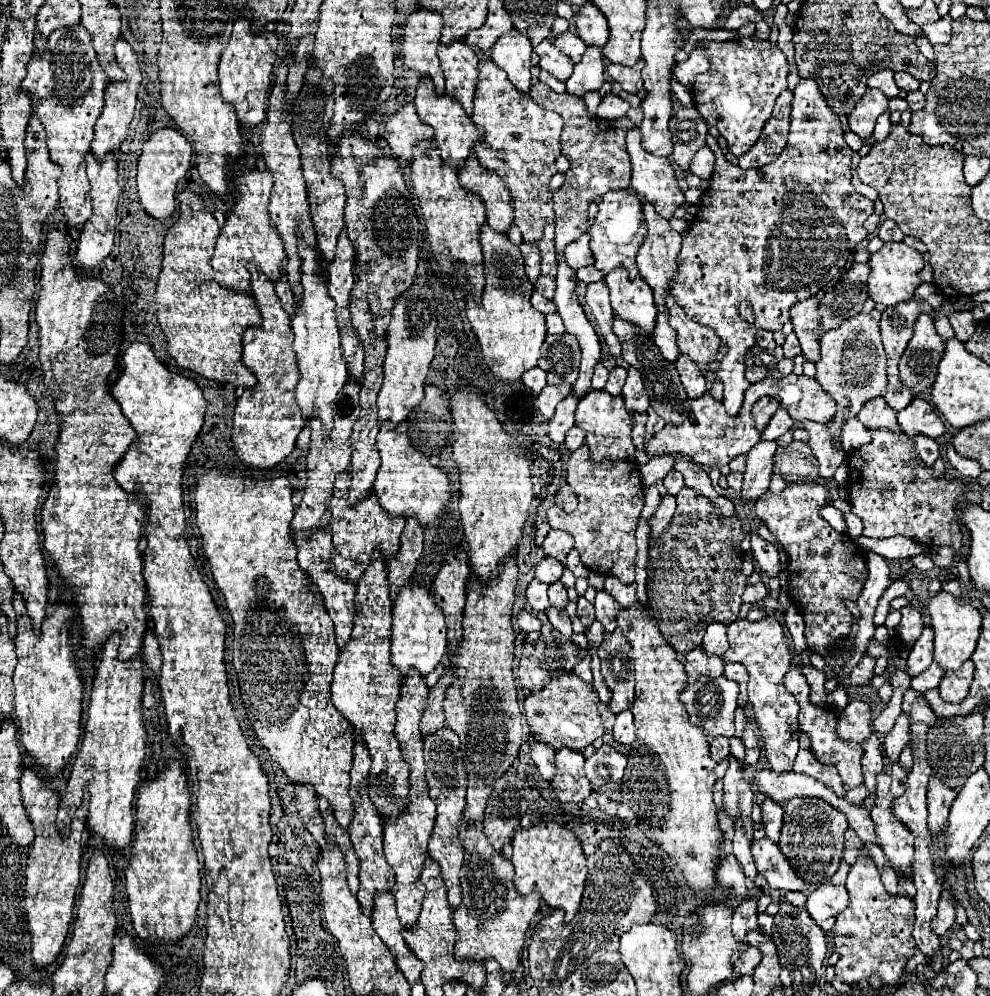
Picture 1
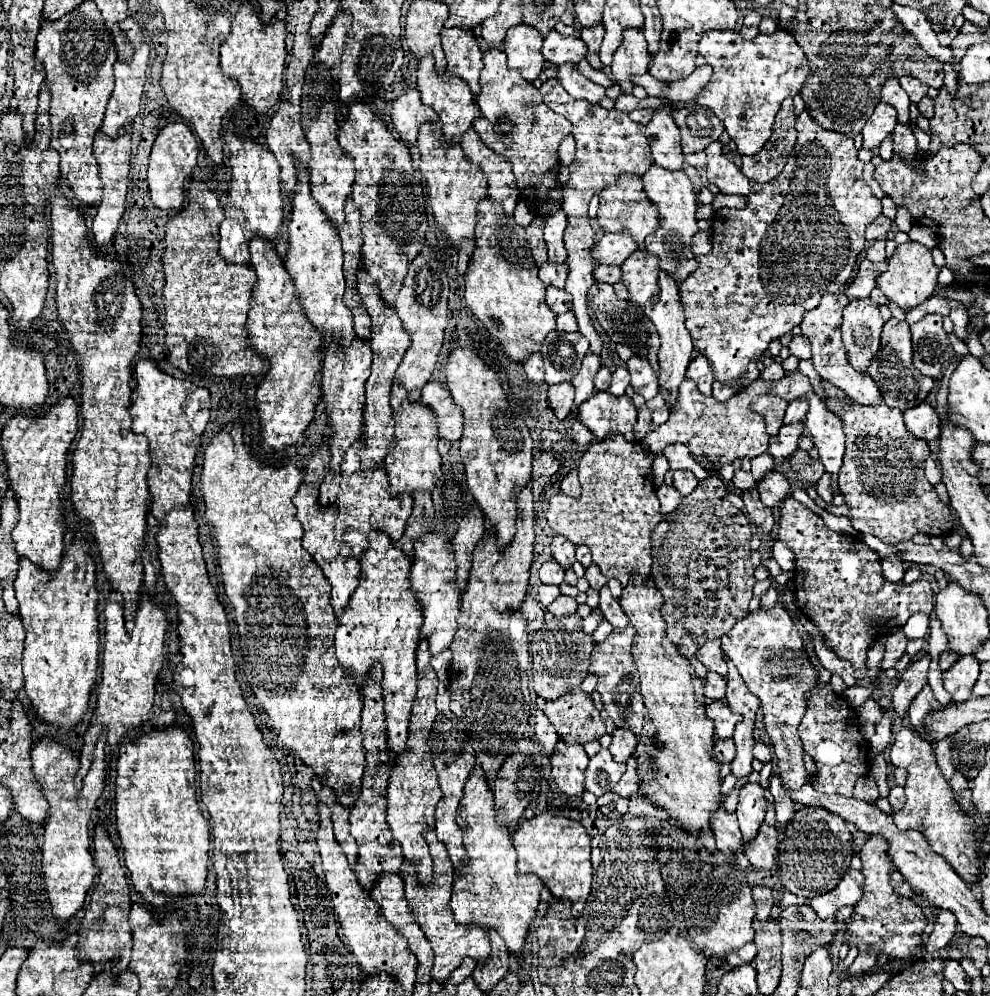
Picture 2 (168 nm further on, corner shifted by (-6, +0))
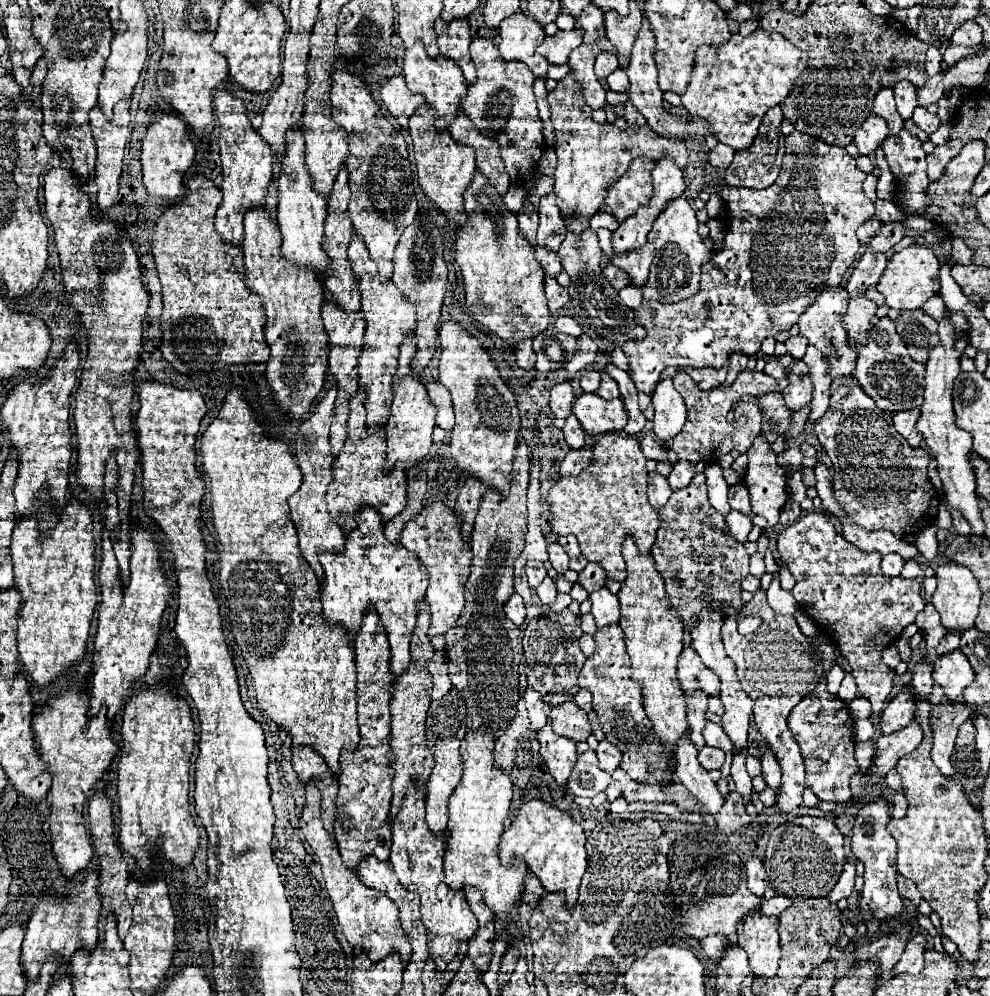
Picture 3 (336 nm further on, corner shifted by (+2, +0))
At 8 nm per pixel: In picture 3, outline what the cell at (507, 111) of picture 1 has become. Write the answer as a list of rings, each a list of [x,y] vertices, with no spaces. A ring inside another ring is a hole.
[[[489,39],[471,41],[471,59],[477,69],[477,81],[467,87],[461,107],[477,127],[485,127],[485,137],[491,137],[499,143],[505,171],[511,179],[517,179],[519,170],[537,169],[545,151],[543,123],[539,119],[533,93],[535,75],[521,61],[505,61],[497,45]]]

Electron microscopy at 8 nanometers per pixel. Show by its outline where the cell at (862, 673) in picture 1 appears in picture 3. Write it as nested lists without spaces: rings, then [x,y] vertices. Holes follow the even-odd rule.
[[[889,645],[883,653],[883,663],[887,663],[891,669],[895,669],[899,663],[901,663],[901,657],[897,653],[897,647],[895,645]]]

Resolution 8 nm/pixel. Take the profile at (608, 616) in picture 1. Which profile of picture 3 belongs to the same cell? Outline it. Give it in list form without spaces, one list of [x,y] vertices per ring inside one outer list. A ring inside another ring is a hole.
[[[607,587],[591,593],[589,601],[593,603],[591,615],[595,617],[595,623],[599,627],[613,625],[619,621],[619,601],[615,595],[611,595],[611,591]]]

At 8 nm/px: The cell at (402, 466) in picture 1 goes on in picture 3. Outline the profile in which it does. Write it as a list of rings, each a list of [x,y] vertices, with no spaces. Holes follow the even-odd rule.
[[[409,371],[407,375],[393,377],[393,405],[391,417],[387,421],[387,461],[385,469],[391,469],[395,463],[405,465],[405,469],[419,465],[431,447],[431,431],[435,427],[435,405],[431,403],[427,389],[417,373]]]

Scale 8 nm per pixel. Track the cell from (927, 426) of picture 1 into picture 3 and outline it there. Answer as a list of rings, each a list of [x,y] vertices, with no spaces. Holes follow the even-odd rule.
[[[909,409],[909,411],[897,411],[893,413],[893,425],[897,429],[897,433],[911,445],[911,447],[919,447],[921,445],[921,435],[917,433],[917,423],[919,419],[919,409]]]

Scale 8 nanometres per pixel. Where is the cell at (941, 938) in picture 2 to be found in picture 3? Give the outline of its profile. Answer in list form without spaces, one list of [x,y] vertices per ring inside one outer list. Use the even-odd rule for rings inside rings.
[[[915,935],[911,937],[909,945],[905,947],[903,957],[895,963],[891,969],[893,975],[903,975],[903,973],[919,973],[923,969],[923,953],[925,953],[925,937]]]

